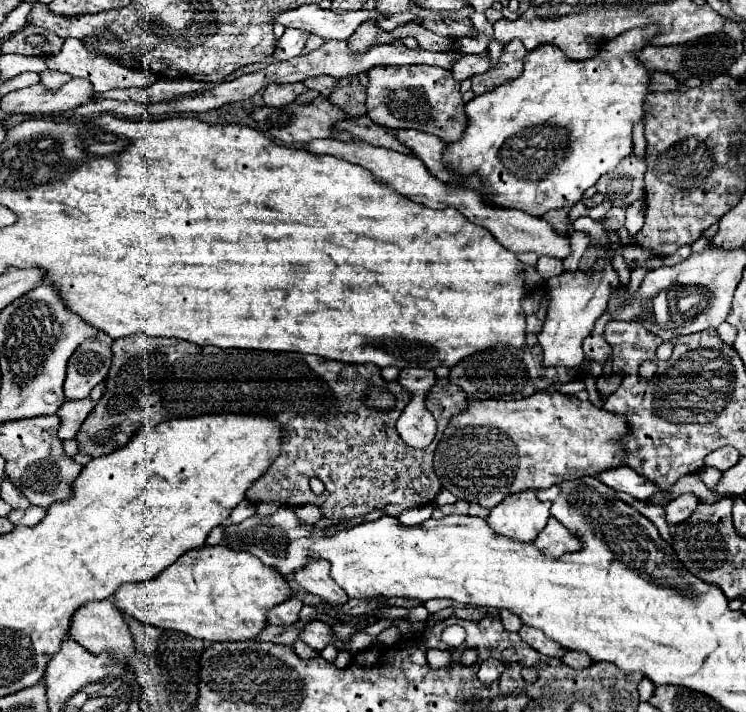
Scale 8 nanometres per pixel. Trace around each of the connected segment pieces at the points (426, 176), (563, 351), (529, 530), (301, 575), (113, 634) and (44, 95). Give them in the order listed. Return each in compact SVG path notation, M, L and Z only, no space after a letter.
M315 139L311 143L305 145L305 149L313 155L333 155L337 159L361 165L363 169L369 169L371 175L375 175L377 181L383 181L385 185L391 185L399 195L415 201L415 203L423 203L431 209L447 209L447 207L455 207L459 213L463 213L471 223L485 227L503 247L511 249L513 253L525 253L525 251L533 251L537 255L547 255L547 257L559 257L561 261L567 259L571 255L571 245L567 237L561 237L547 221L539 219L539 217L531 217L525 211L519 209L501 209L501 207L491 207L485 205L481 195L473 189L467 187L449 187L445 183L441 183L439 179L435 179L425 167L423 163L413 157L413 155L405 155L405 153L397 153L391 149L383 149L383 147L375 147L375 145L367 145L365 141L353 141L353 143L343 143L337 139Z
M599 257L595 261L593 271L589 273L583 273L583 271L563 273L547 281L547 293L551 297L551 303L549 303L543 331L539 333L539 345L543 347L543 353L545 353L543 365L549 365L549 367L563 365L567 369L573 369L575 365L583 363L585 353L581 349L581 343L591 333L595 321L605 313L609 295L617 285L619 285L617 271L613 269L611 261L607 261L605 257Z
M533 489L505 497L491 509L487 523L499 535L517 541L535 541L549 519L549 501L539 501Z
M311 561L311 565L295 573L295 581L311 595L323 597L331 607L341 607L349 601L347 593L331 579L327 561Z
M89 601L87 605L81 605L75 613L75 617L71 617L71 631L69 637L73 641L77 641L79 645L83 645L87 651L91 653L111 653L121 665L127 665L129 657L133 655L133 639L129 633L129 627L123 619L123 613L109 601Z
M71 79L61 89L45 89L41 83L17 89L7 93L1 99L1 109L11 113L27 113L27 115L51 115L73 111L83 103L91 103L95 97L93 85L87 79Z

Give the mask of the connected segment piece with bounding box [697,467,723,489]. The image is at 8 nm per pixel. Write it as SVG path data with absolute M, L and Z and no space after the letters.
M703 467L699 473L697 473L707 488L713 489L715 483L719 483L719 477L723 475L718 469L711 469L711 467Z

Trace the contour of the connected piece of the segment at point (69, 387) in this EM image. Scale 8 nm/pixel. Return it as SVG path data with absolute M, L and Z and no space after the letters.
M103 335L103 341L87 339L71 355L65 379L67 399L89 397L91 389L107 377L107 371L111 367L111 343L113 339L109 335Z

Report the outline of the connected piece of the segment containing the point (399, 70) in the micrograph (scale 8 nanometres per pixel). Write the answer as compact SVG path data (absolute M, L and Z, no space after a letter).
M377 65L367 71L369 75L369 87L367 87L367 115L371 121L375 119L377 125L383 125L387 129L417 129L423 133L437 135L443 143L453 143L461 139L463 129L467 125L465 111L463 111L463 95L459 91L459 81L453 79L451 71L433 67L433 65Z

